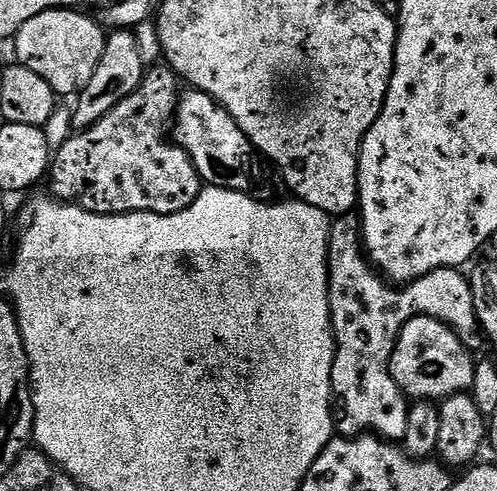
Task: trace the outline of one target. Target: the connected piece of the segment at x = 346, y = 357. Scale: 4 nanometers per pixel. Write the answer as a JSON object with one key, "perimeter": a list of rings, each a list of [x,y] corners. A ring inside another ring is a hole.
{"perimeter":[[[354,213],[336,217],[331,223],[331,235],[327,241],[327,280],[329,282],[329,308],[331,330],[335,333],[335,359],[331,377],[331,397],[336,431],[344,438],[358,438],[370,432],[372,435],[398,443],[405,436],[405,420],[409,409],[403,389],[391,375],[391,357],[401,328],[409,320],[427,314],[451,326],[459,337],[471,340],[479,330],[475,301],[471,291],[471,279],[462,269],[434,270],[417,280],[395,285],[387,281],[371,265],[363,248],[361,223]]]}

